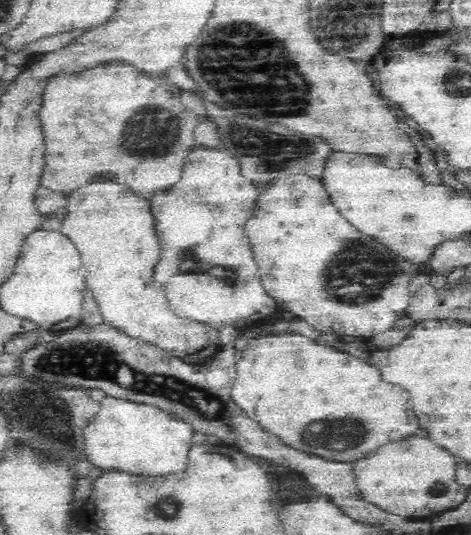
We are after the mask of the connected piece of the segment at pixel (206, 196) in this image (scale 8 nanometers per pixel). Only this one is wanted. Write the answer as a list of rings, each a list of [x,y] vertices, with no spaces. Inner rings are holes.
[[[194,148],[185,160],[181,180],[169,192],[157,192],[151,198],[154,227],[163,250],[161,264],[155,266],[154,280],[163,286],[171,311],[209,328],[221,330],[223,326],[265,318],[273,314],[277,304],[261,286],[261,276],[257,276],[257,264],[245,236],[245,222],[255,212],[257,190],[241,176],[237,160],[229,152]],[[183,250],[189,252],[189,258],[193,254],[201,262],[201,270],[195,270],[197,264],[181,262],[189,258],[177,258],[177,252]],[[219,266],[233,272],[233,280],[217,280],[225,272]]]

